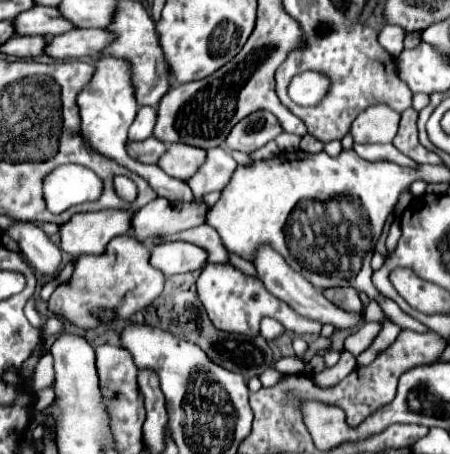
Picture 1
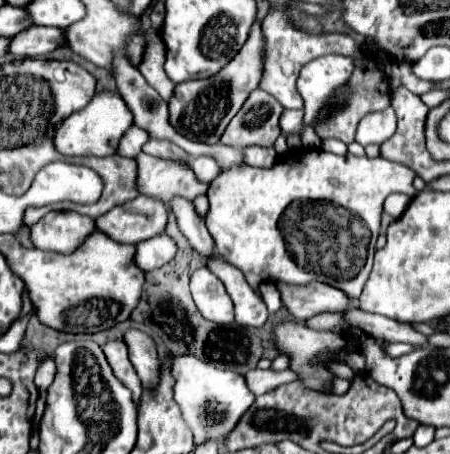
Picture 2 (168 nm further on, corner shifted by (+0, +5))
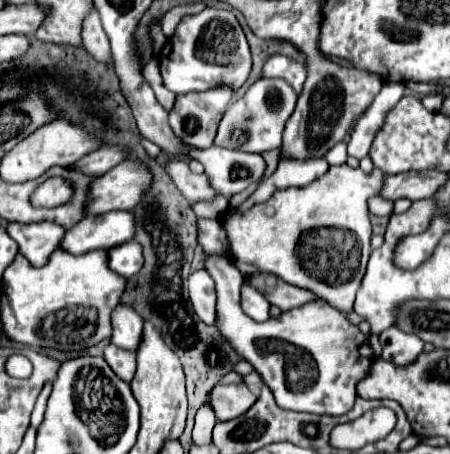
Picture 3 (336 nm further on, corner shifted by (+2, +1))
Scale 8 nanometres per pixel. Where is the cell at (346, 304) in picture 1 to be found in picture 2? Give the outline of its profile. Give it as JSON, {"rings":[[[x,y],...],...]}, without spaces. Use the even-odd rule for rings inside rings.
{"rings":[[[279,282],[277,286],[283,304],[299,320],[307,320],[319,312],[341,312],[351,304],[351,298],[345,296],[345,292],[323,282],[311,282],[305,286]]]}

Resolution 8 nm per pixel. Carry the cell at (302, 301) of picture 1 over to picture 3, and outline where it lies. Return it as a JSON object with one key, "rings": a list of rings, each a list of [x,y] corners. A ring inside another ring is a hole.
{"rings":[[[395,326],[383,330],[379,334],[381,342],[381,356],[383,360],[395,364],[395,366],[407,366],[417,360],[417,356],[423,352],[423,340],[419,340],[415,334],[407,334]]]}

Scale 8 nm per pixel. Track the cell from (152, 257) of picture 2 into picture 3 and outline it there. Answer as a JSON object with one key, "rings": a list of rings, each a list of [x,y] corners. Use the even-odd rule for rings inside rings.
{"rings":[[[127,242],[127,244],[121,244],[119,248],[109,248],[107,258],[109,258],[109,268],[123,278],[137,274],[139,268],[143,266],[141,244],[137,242]]]}

